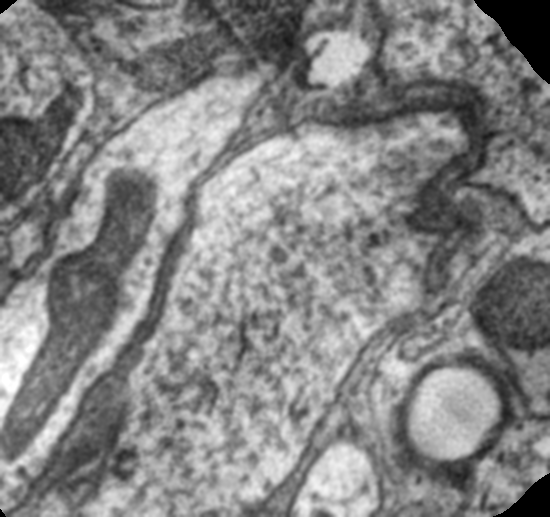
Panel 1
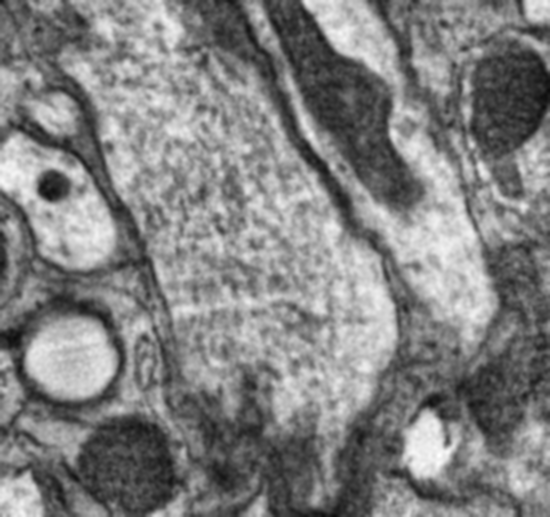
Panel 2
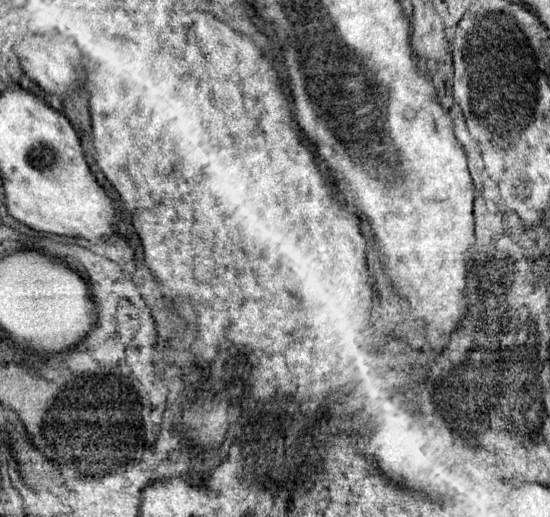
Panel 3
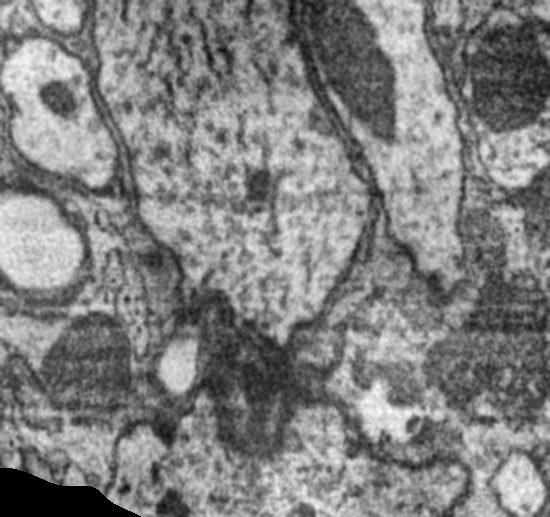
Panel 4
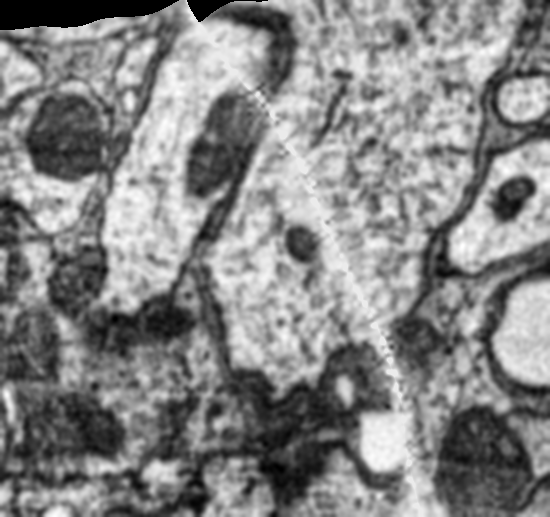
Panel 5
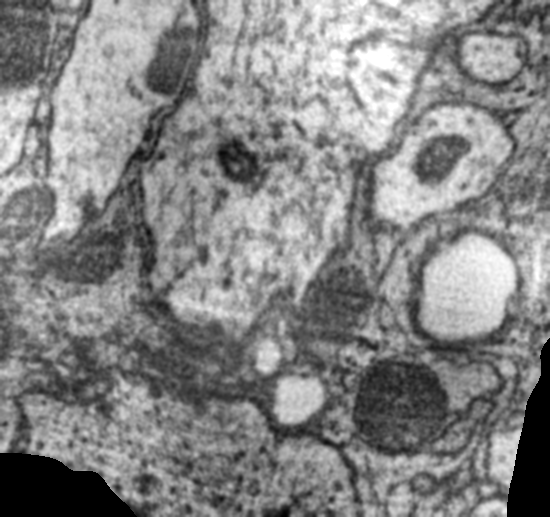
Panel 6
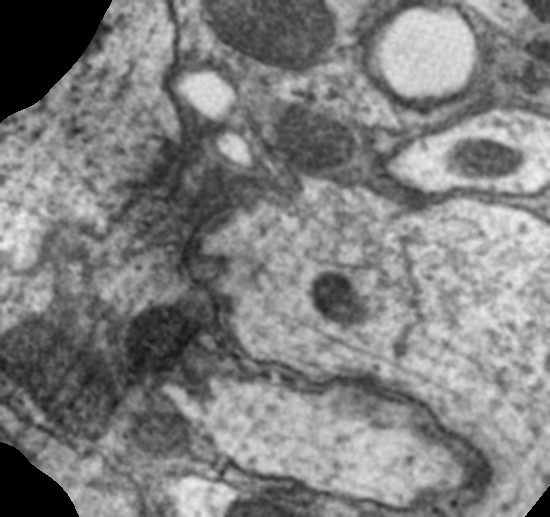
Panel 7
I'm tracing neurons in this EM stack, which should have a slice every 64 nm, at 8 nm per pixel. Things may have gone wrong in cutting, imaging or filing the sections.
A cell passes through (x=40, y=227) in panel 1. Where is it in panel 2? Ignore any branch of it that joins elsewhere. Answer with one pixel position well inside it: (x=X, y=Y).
(x=433, y=68)

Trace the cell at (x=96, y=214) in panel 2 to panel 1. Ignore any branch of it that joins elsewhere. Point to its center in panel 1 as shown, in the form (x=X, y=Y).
(x=339, y=495)

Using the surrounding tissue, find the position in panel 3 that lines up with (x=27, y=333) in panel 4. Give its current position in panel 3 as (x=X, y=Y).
(x=21, y=385)

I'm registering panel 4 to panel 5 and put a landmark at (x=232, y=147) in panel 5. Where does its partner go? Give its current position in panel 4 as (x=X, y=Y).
(x=335, y=63)

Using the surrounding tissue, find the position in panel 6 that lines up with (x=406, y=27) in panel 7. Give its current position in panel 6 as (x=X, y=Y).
(x=474, y=322)

